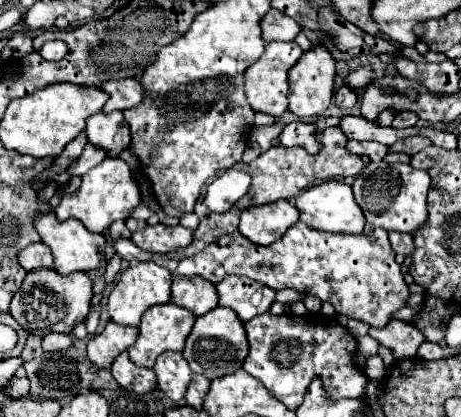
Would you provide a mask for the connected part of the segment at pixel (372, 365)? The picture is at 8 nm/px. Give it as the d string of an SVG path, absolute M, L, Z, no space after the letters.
M373 356L367 360L365 364L365 376L369 380L377 380L377 376L381 376L385 372L385 366L383 366L383 360L379 356Z

